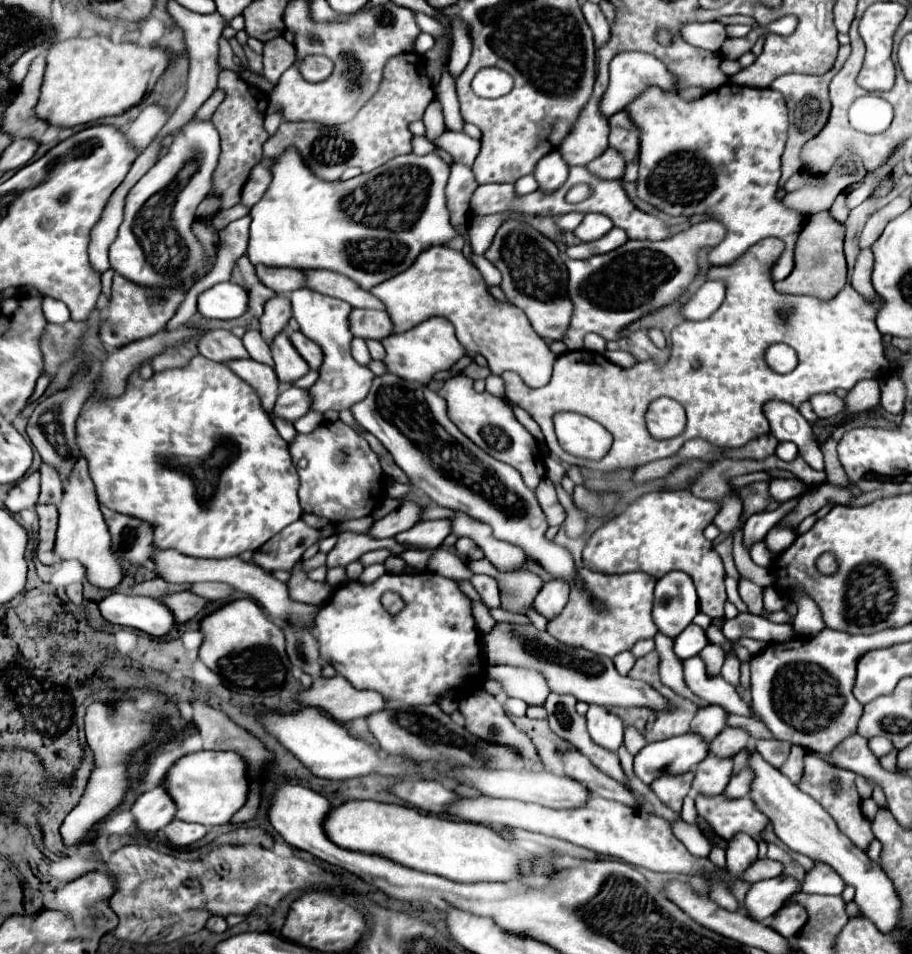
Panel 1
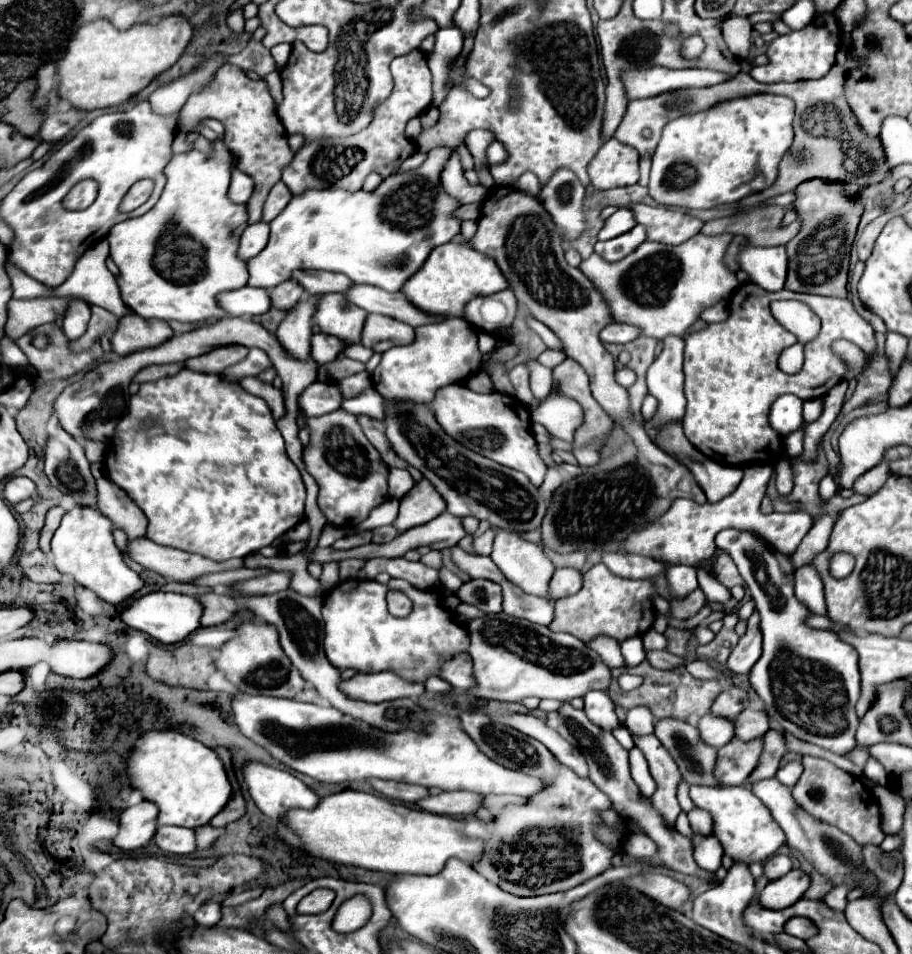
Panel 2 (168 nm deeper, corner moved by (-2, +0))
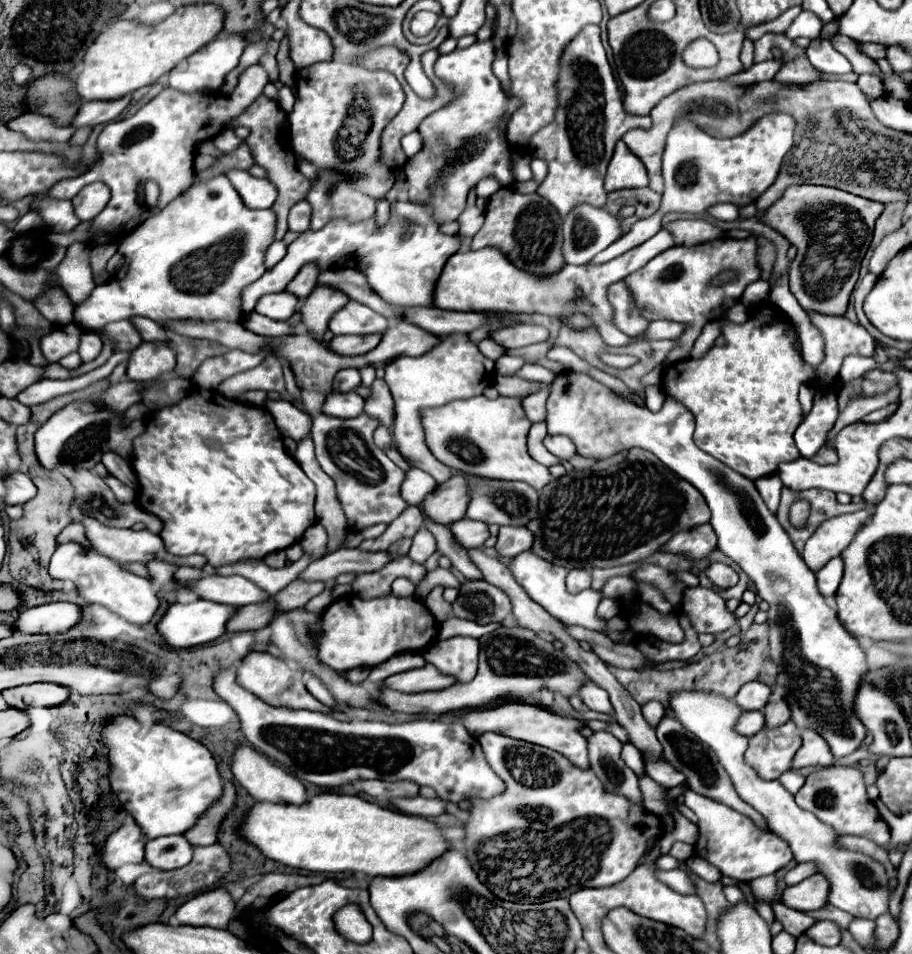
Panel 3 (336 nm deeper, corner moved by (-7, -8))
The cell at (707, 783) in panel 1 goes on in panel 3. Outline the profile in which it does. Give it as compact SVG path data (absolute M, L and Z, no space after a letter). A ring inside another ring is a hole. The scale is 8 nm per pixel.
M788 721L782 727L758 731L750 737L744 761L756 771L760 779L778 779L790 769L790 761L800 747L800 733Z

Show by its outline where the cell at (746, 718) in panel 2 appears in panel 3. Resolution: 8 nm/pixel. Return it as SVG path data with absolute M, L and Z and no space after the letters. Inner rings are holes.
M776 701L776 703L768 703L764 709L764 729L774 729L784 725L790 715L788 715L788 705L784 701Z

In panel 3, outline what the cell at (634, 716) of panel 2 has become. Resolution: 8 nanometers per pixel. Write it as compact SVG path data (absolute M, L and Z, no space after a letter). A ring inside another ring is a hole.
M650 701L650 703L642 705L642 715L650 727L656 727L660 723L660 719L666 715L666 709L662 707L662 703Z

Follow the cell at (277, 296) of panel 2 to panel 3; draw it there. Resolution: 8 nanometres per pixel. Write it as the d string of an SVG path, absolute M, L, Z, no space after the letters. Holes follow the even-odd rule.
M312 263L310 265L304 265L300 269L300 273L288 283L286 291L292 293L292 295L296 295L298 299L306 299L312 293L312 289L316 287L316 275L318 273L320 271L318 271L316 265L312 265Z

